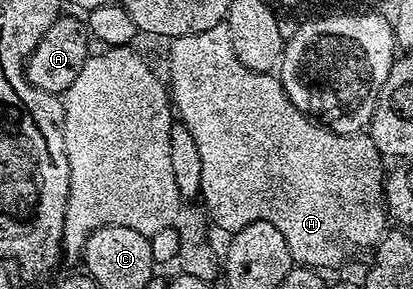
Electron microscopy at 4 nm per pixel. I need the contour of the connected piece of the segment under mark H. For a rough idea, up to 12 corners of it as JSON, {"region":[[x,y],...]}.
{"region":[[225,23],[169,45],[204,209],[315,271],[388,229],[369,135],[299,111]]}

